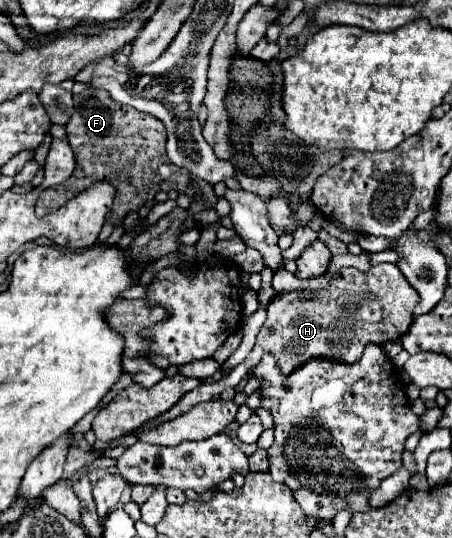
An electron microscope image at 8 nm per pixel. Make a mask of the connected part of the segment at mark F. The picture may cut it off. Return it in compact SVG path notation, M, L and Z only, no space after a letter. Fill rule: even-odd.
M91 88L81 94L73 96L75 102L75 114L71 116L71 122L67 124L67 140L71 136L71 148L77 158L77 166L73 172L73 188L61 184L57 188L43 190L37 200L39 214L51 214L59 206L67 202L67 198L77 194L79 190L85 190L91 182L83 180L109 180L115 184L117 194L113 202L111 214L115 216L115 222L125 218L129 212L143 206L145 200L153 200L157 192L185 192L189 198L193 198L195 190L189 188L189 172L175 166L167 154L165 154L165 142L167 142L167 130L163 122L159 122L151 114L143 114L137 110L131 110L131 106L121 106L115 102L105 90Z

